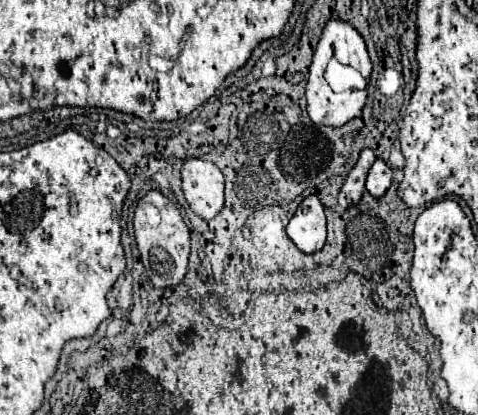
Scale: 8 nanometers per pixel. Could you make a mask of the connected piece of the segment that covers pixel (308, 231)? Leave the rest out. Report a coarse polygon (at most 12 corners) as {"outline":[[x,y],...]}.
{"outline":[[308,195],[286,227],[304,253],[326,243],[324,205]]}

